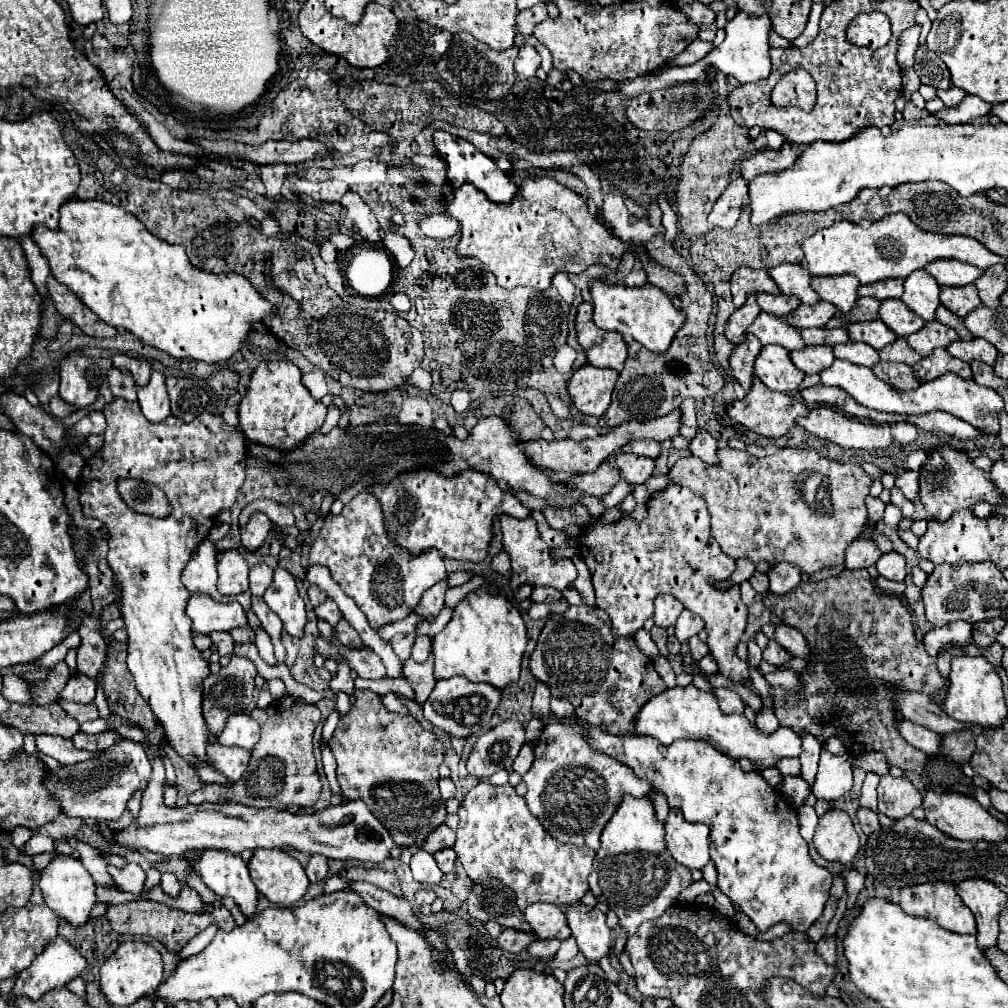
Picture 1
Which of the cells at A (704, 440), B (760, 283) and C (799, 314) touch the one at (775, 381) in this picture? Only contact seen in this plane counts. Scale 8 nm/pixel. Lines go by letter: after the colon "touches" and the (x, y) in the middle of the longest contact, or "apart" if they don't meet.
A: apart
B: apart
C: apart

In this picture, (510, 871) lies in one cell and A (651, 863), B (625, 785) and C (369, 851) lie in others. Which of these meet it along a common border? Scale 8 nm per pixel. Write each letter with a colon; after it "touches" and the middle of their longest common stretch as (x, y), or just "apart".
A: touches (591, 871)
B: touches (550, 833)
C: apart

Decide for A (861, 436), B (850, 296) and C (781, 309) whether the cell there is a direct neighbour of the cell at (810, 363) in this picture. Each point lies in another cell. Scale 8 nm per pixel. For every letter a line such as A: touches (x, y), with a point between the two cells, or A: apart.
A: apart
B: apart
C: apart

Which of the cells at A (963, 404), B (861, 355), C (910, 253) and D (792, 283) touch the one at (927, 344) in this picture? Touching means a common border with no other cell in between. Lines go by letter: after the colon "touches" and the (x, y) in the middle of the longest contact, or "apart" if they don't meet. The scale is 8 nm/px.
A: apart
B: apart
C: apart
D: apart

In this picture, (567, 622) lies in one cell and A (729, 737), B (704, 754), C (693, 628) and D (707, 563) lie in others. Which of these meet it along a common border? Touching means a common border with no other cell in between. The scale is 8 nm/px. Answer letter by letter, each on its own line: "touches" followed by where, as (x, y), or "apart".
A: touches (642, 707)
B: touches (604, 729)
C: apart
D: touches (610, 624)

